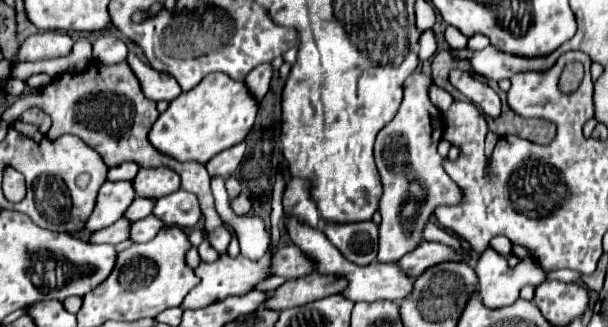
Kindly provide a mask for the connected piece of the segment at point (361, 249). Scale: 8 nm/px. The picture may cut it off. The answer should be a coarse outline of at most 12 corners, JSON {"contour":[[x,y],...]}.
{"contour":[[373,220],[327,224],[323,232],[351,262],[377,260]]}

